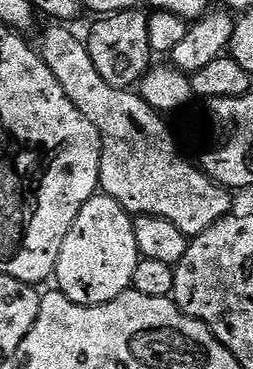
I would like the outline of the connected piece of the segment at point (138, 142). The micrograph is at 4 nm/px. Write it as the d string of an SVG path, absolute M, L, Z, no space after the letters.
M51 23L51 26L43 33L43 38L37 44L37 52L43 58L43 62L49 67L49 71L61 83L65 95L97 127L101 135L101 171L99 172L99 189L106 196L113 198L121 207L132 215L144 217L164 217L177 227L187 238L192 238L203 233L213 223L217 223L223 217L228 216L227 197L228 190L222 185L215 184L198 164L186 161L179 157L179 145L175 142L173 134L167 130L168 118L155 109L138 92L131 89L114 89L93 67L93 59L89 55L86 44L79 41L70 33L68 26L63 23Z

